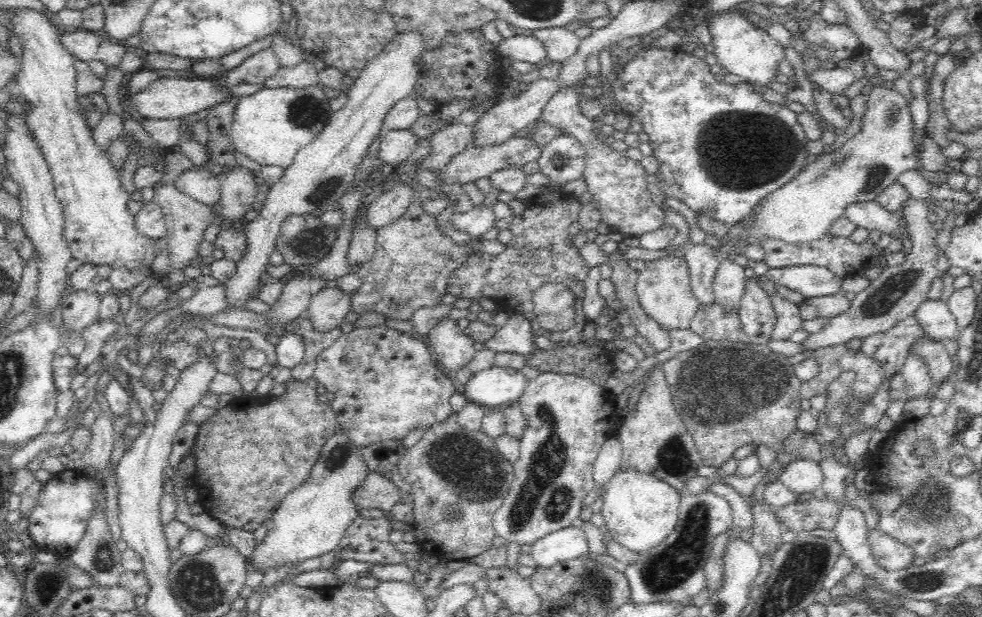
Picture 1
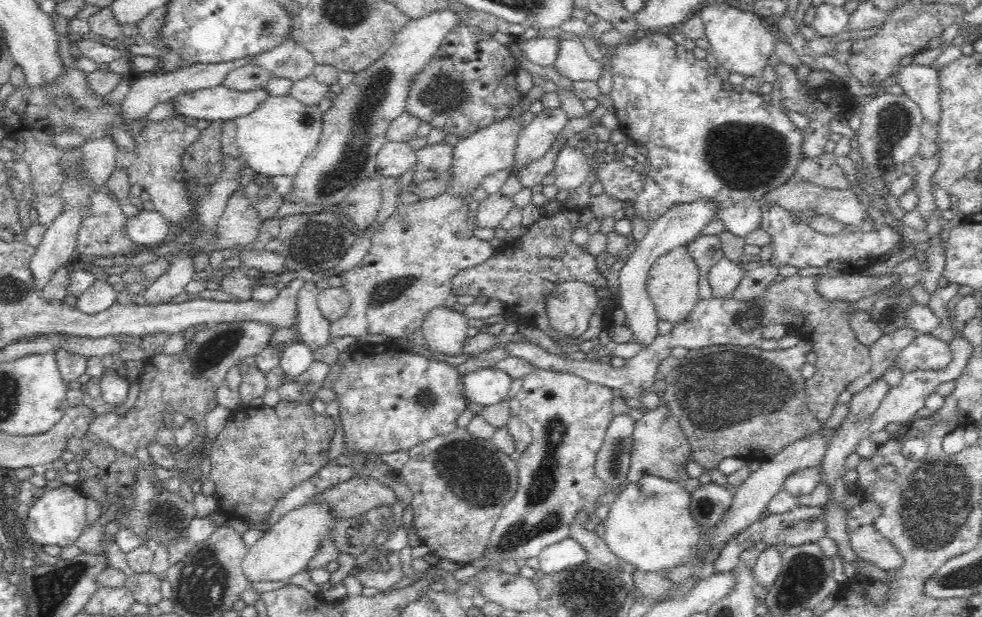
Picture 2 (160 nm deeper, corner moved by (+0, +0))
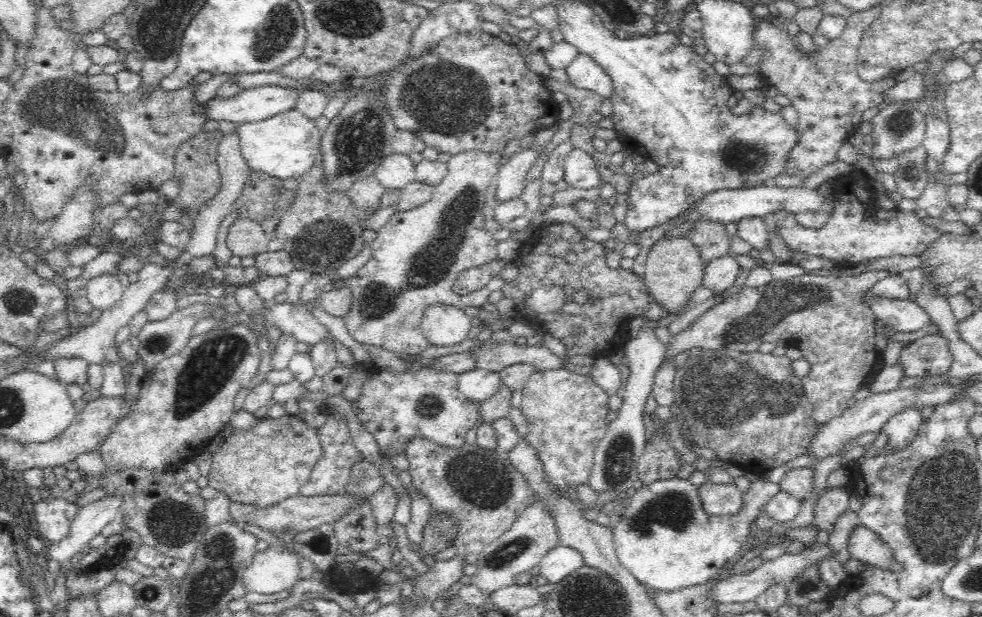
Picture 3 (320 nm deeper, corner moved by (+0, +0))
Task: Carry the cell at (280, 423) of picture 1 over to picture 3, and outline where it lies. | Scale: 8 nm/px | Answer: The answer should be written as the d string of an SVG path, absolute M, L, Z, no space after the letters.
M265 412L255 427L247 431L236 428L233 435L225 436L206 477L214 490L225 492L232 500L266 508L298 495L321 458L316 429L309 428L298 415L274 420Z

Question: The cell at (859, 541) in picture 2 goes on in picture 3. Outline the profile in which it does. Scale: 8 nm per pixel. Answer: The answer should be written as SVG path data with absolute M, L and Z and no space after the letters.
M859 524L848 538L849 556L863 564L876 567L900 569L900 564L893 560L893 555L882 539L869 528Z

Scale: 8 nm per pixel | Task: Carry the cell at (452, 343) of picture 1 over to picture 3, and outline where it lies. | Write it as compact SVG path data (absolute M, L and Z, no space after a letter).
M432 304L424 311L421 332L434 346L452 346L468 338L472 318L452 304Z

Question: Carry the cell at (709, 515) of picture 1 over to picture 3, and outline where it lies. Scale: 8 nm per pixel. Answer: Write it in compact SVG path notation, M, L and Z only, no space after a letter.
M707 480L698 487L699 500L703 509L711 517L733 515L743 507L741 485L736 483L710 482Z

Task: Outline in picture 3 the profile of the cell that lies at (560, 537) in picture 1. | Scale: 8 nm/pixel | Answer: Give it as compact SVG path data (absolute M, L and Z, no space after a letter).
M558 546L542 560L539 565L539 576L552 584L558 584L560 580L566 580L568 576L584 566L582 556L576 550Z

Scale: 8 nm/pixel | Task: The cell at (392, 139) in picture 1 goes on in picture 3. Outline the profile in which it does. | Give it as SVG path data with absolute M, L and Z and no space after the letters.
M392 154L378 165L375 177L386 191L398 191L416 181L415 166L409 156Z

